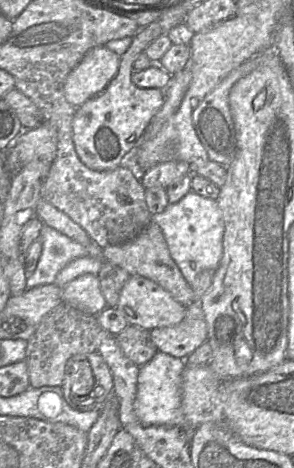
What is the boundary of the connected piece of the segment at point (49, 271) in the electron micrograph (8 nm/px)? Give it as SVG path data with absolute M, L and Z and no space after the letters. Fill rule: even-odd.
M45 224L42 225L38 239L42 244L42 252L34 272L26 278L26 289L54 284L59 271L70 261L89 255L89 247Z

